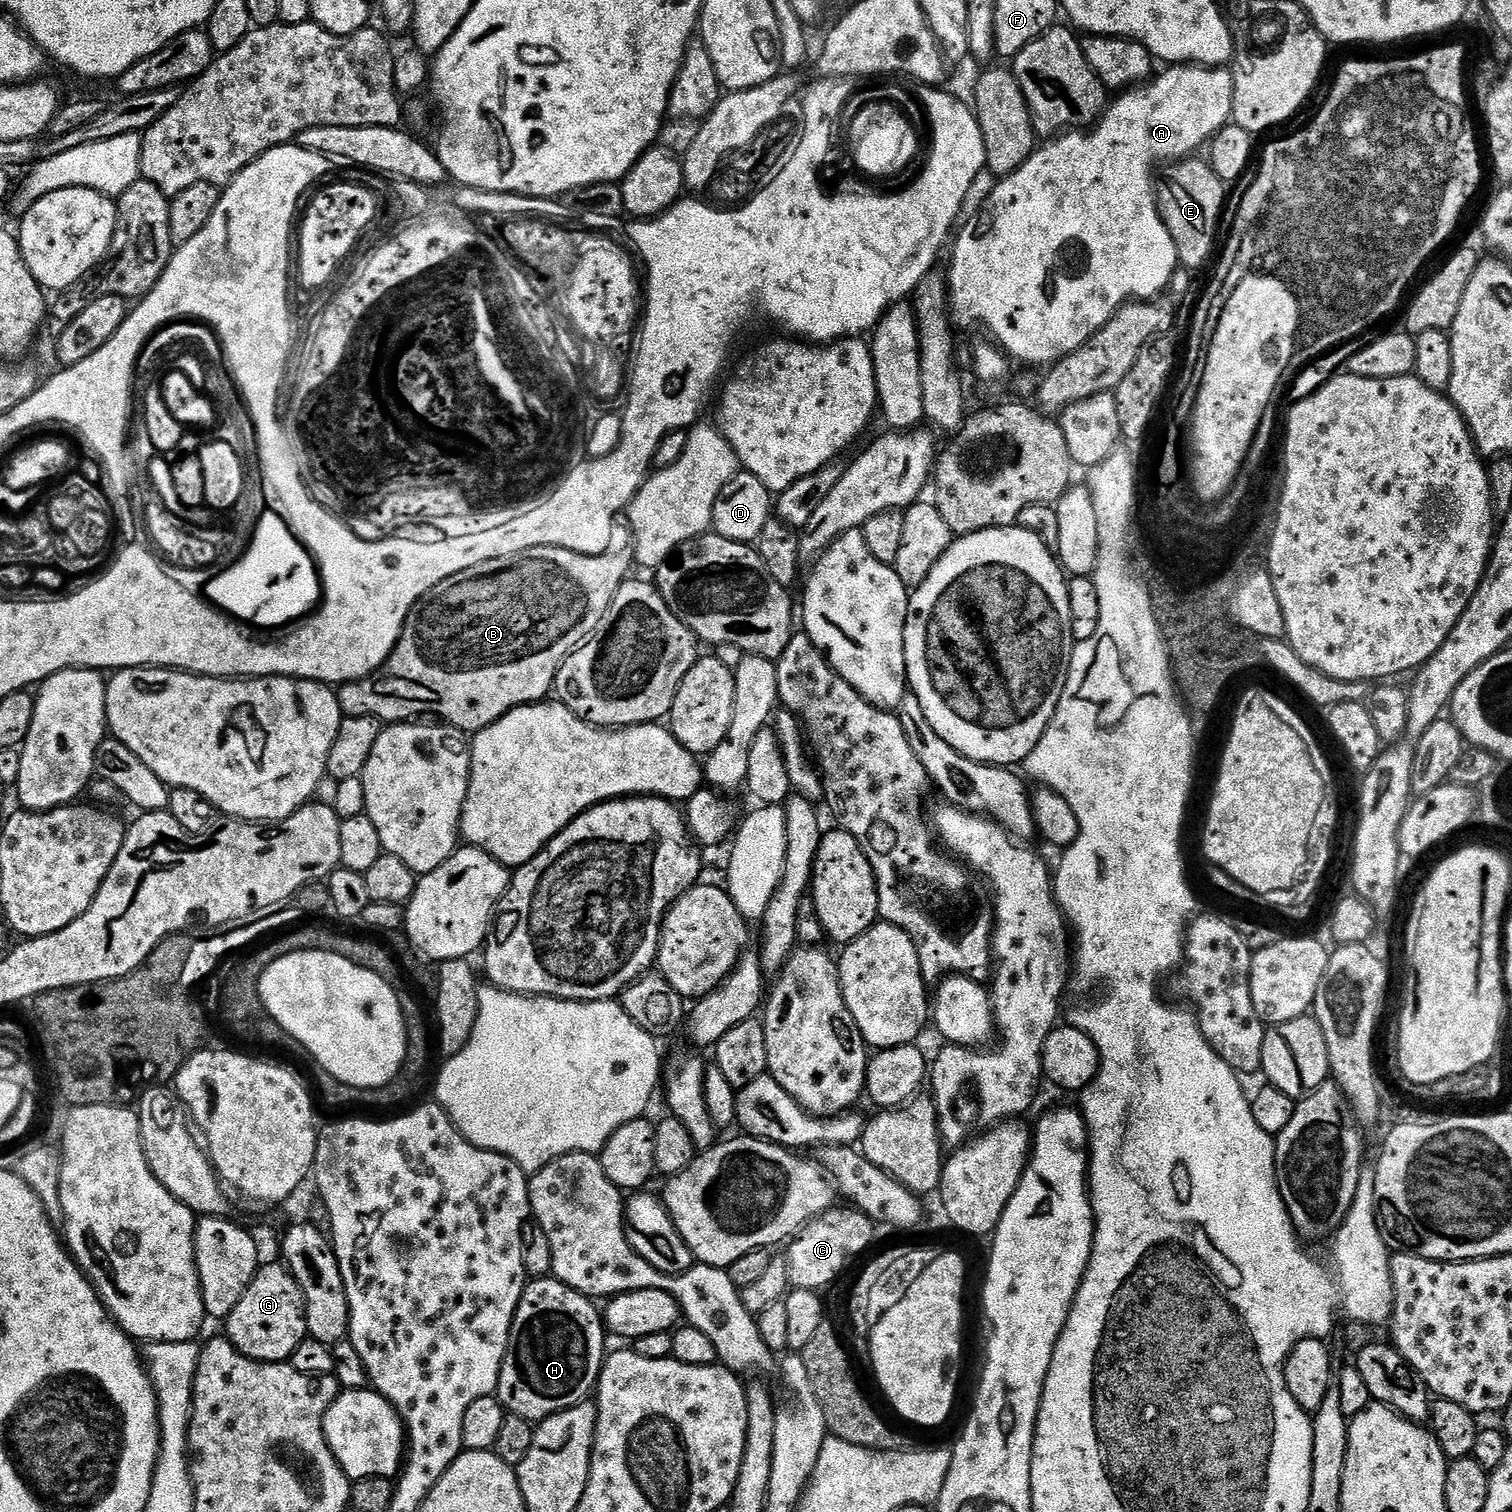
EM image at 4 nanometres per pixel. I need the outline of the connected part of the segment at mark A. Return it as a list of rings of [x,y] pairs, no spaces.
[[[1177,64],[1175,66],[1168,66],[1163,69],[1165,72],[1159,76],[1159,74],[1153,75],[1151,78],[1144,81],[1143,84],[1137,84],[1135,88],[1130,88],[1119,93],[1120,96],[1111,101],[1108,107],[1105,108],[1103,116],[1096,121],[1095,124],[1091,125],[1087,130],[1068,130],[1063,134],[1057,135],[1055,138],[1049,139],[1047,142],[1041,143],[1037,147],[1035,152],[1030,154],[1030,158],[1025,164],[1022,165],[1018,170],[1014,170],[1010,175],[1003,177],[996,185],[992,188],[992,193],[984,200],[984,205],[980,208],[980,213],[965,226],[964,229],[961,227],[959,229],[958,235],[955,237],[954,243],[951,245],[952,248],[952,265],[946,268],[946,275],[948,278],[948,307],[951,309],[950,315],[952,317],[953,325],[960,326],[960,324],[980,324],[984,323],[984,328],[989,337],[999,347],[1003,348],[1005,352],[1008,353],[1009,357],[1015,358],[1016,356],[1020,360],[1025,360],[1026,363],[1032,364],[1046,364],[1045,366],[1053,366],[1059,363],[1060,360],[1066,358],[1070,354],[1074,354],[1081,346],[1087,343],[1089,339],[1096,332],[1103,329],[1108,322],[1110,322],[1112,316],[1115,315],[1117,311],[1129,301],[1151,301],[1153,298],[1159,297],[1161,293],[1165,291],[1166,288],[1166,277],[1170,277],[1174,274],[1176,268],[1178,267],[1178,261],[1176,259],[1176,247],[1174,246],[1174,238],[1170,235],[1165,235],[1164,239],[1164,274],[1160,273],[1160,268],[1158,265],[1152,261],[1152,236],[1148,233],[1148,215],[1155,213],[1158,208],[1158,187],[1156,188],[1156,167],[1159,166],[1163,160],[1168,160],[1167,162],[1179,162],[1185,158],[1191,157],[1200,147],[1207,145],[1211,141],[1212,137],[1224,127],[1225,124],[1229,123],[1232,119],[1232,99],[1234,98],[1234,82],[1232,81],[1232,72],[1229,71],[1227,67],[1221,66],[1219,68],[1206,68],[1199,64]]]

